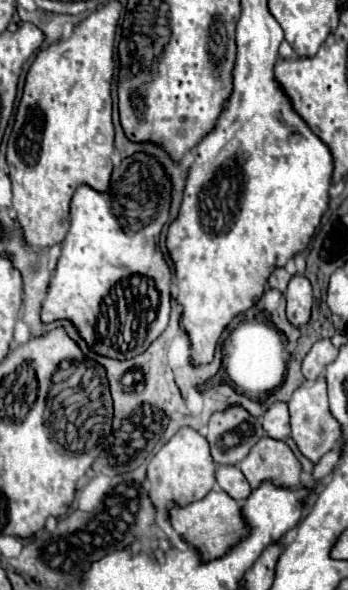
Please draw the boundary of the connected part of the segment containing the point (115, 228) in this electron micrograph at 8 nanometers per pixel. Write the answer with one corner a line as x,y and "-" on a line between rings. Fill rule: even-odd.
135,153
121,159
119,167
113,169
109,189
103,193
89,185
79,185
71,199
71,227
63,239
61,257
43,301
41,319
45,323
71,319
89,347
113,359
131,359
141,355
163,333
171,313
171,269
157,243
161,229
169,219
171,191
173,183
165,167
147,153

